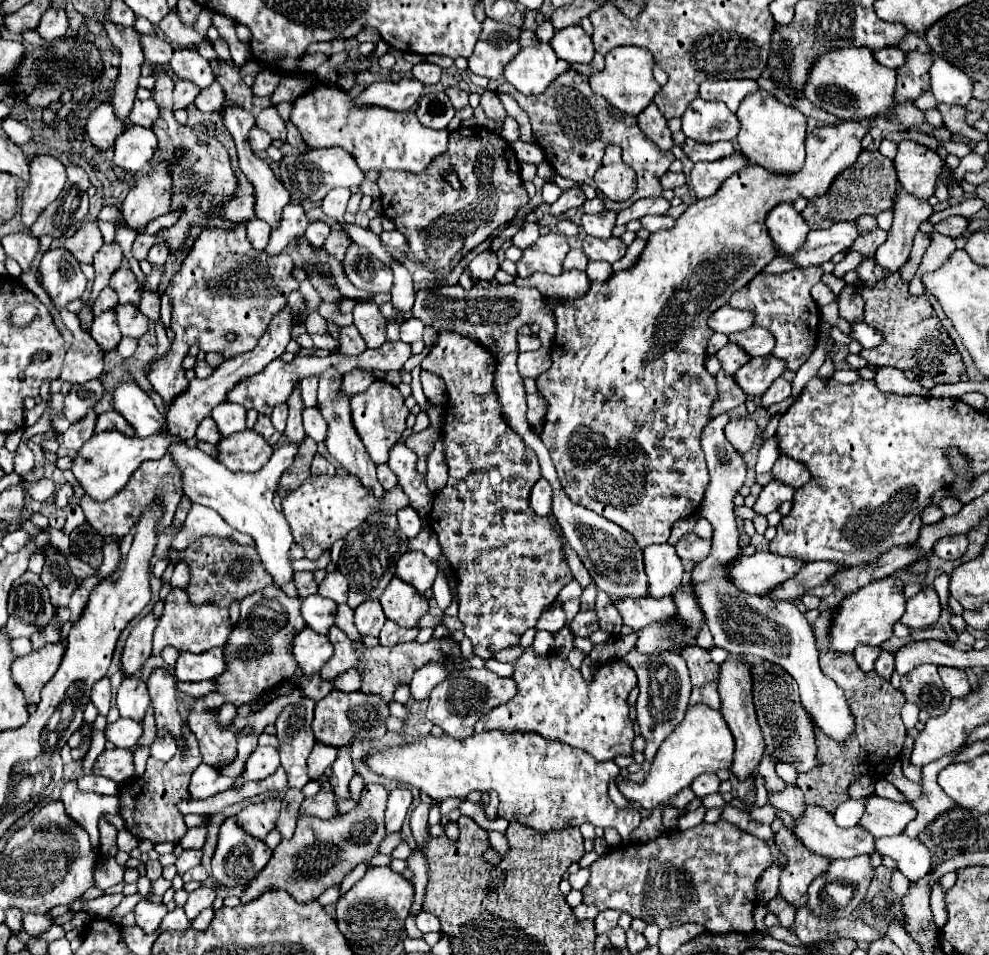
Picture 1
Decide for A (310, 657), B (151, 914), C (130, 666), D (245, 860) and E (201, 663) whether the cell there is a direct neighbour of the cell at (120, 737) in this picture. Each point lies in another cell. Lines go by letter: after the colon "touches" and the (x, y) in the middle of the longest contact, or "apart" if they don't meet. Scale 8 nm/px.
A: apart
B: apart
C: apart
D: apart
E: apart

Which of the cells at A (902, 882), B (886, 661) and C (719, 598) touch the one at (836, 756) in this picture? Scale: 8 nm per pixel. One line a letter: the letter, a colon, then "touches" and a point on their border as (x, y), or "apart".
A: apart
B: touches (880, 676)
C: touches (838, 687)

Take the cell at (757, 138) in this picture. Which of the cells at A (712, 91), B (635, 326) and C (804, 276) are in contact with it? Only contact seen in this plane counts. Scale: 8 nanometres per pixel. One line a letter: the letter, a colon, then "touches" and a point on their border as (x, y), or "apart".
A: touches (745, 98)
B: touches (784, 174)
C: apart

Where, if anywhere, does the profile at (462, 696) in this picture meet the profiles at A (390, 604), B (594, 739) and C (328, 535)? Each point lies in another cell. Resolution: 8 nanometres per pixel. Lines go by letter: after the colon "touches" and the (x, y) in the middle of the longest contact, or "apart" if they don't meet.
A: apart
B: touches (497, 705)
C: apart

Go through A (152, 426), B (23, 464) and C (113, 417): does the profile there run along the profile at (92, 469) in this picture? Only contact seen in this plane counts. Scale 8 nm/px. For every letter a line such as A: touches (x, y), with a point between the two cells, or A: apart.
A: touches (150, 435)
B: apart
C: touches (116, 430)

